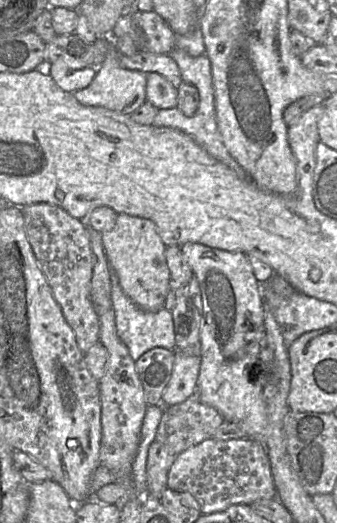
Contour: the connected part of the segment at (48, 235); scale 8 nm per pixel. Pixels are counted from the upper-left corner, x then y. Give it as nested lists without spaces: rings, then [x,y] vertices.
[[[35,203],[20,208],[27,238],[38,264],[65,320],[75,333],[80,350],[85,354],[99,341],[100,332],[99,317],[90,295],[93,262],[85,220],[74,218],[64,209],[48,203]]]

